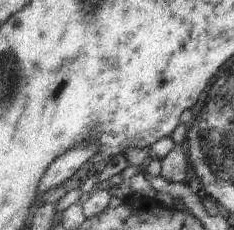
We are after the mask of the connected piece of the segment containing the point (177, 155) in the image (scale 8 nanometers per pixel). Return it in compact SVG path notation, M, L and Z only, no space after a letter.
M187 138L181 145L174 146L161 161L161 176L170 183L183 183L190 186L194 192L202 192L199 177L194 173L186 146Z

